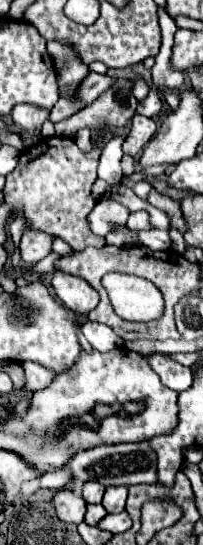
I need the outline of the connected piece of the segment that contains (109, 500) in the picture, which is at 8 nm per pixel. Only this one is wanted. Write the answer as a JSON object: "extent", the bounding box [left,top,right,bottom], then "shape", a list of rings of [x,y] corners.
{"extent":[103,486,127,514],"shape":[[[117,486],[107,488],[107,492],[103,496],[103,508],[107,510],[107,514],[123,512],[125,500],[127,500],[127,488],[125,486],[121,486],[121,488],[117,488]]]}

